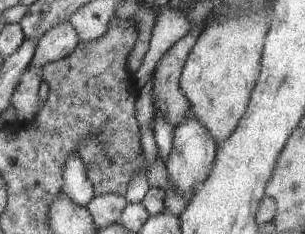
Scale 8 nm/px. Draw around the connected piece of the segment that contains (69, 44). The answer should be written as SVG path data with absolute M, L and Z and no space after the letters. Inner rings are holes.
M58 22L36 44L30 66L42 70L46 64L66 58L79 44L75 30L69 22Z

